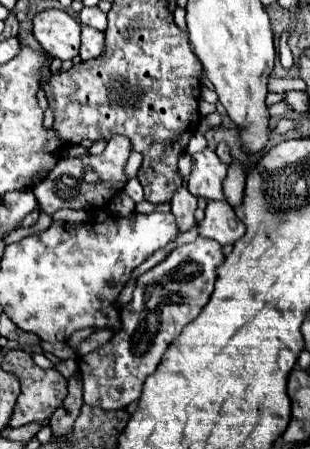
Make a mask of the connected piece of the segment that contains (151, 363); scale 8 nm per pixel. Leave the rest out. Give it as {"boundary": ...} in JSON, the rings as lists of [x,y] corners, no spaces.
{"boundary":[[[197,237],[193,243],[173,249],[165,261],[137,279],[133,299],[121,309],[121,331],[117,331],[109,343],[79,359],[83,399],[87,405],[119,411],[139,399],[143,381],[157,369],[163,351],[207,305],[217,279],[215,269],[221,261],[221,245],[213,239]]]}

